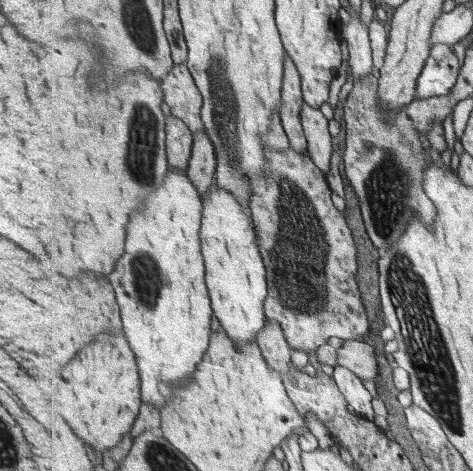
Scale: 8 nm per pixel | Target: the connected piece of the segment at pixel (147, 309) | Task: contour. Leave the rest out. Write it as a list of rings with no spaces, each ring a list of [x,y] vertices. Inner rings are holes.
[[[170,168],[166,184],[156,192],[156,196],[146,200],[146,210],[132,216],[128,224],[128,250],[110,276],[122,306],[125,337],[137,356],[143,403],[154,405],[160,410],[170,401],[174,391],[198,371],[198,366],[204,361],[204,355],[211,346],[212,316],[215,310],[207,285],[207,266],[200,238],[203,204],[200,191],[186,171]]]

